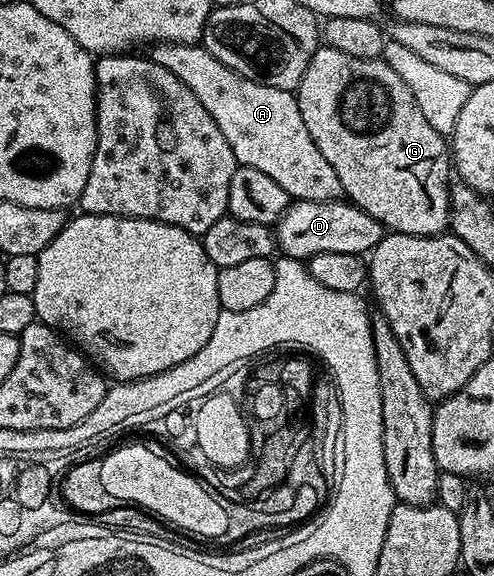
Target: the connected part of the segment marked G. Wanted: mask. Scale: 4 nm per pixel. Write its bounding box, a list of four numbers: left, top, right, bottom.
[295,46,451,236]

